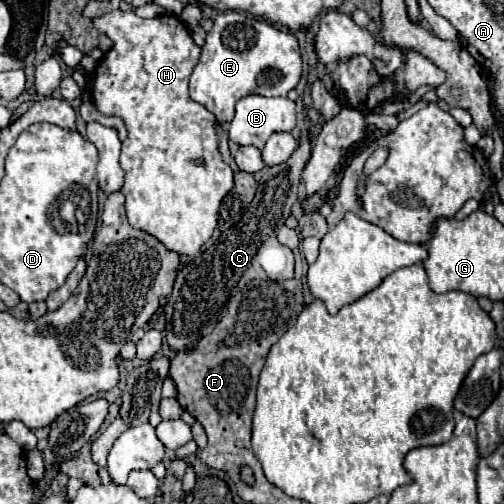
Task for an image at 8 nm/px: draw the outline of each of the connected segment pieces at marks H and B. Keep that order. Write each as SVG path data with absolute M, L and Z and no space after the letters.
M116 9L94 19L94 27L114 41L114 47L96 67L92 97L100 113L122 117L128 129L128 139L124 139L120 155L120 165L124 169L122 193L126 197L126 217L132 227L154 235L166 249L176 251L178 255L196 255L212 237L218 225L220 203L234 185L232 169L218 153L214 129L216 117L188 97L188 77L198 63L202 49L194 45L190 31L174 15L140 19L132 11Z
M246 95L236 103L236 115L230 123L230 141L236 145L254 145L264 147L272 133L288 133L296 127L296 105L288 97L262 97Z

